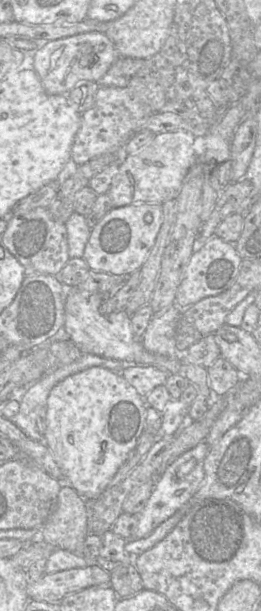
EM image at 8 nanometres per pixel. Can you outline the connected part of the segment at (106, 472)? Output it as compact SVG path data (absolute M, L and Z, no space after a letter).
M95 366L70 375L55 385L47 398L46 415L47 426L42 441L61 468L65 483L86 501L94 501L107 489L110 480L145 431L145 397L140 396L120 372Z

